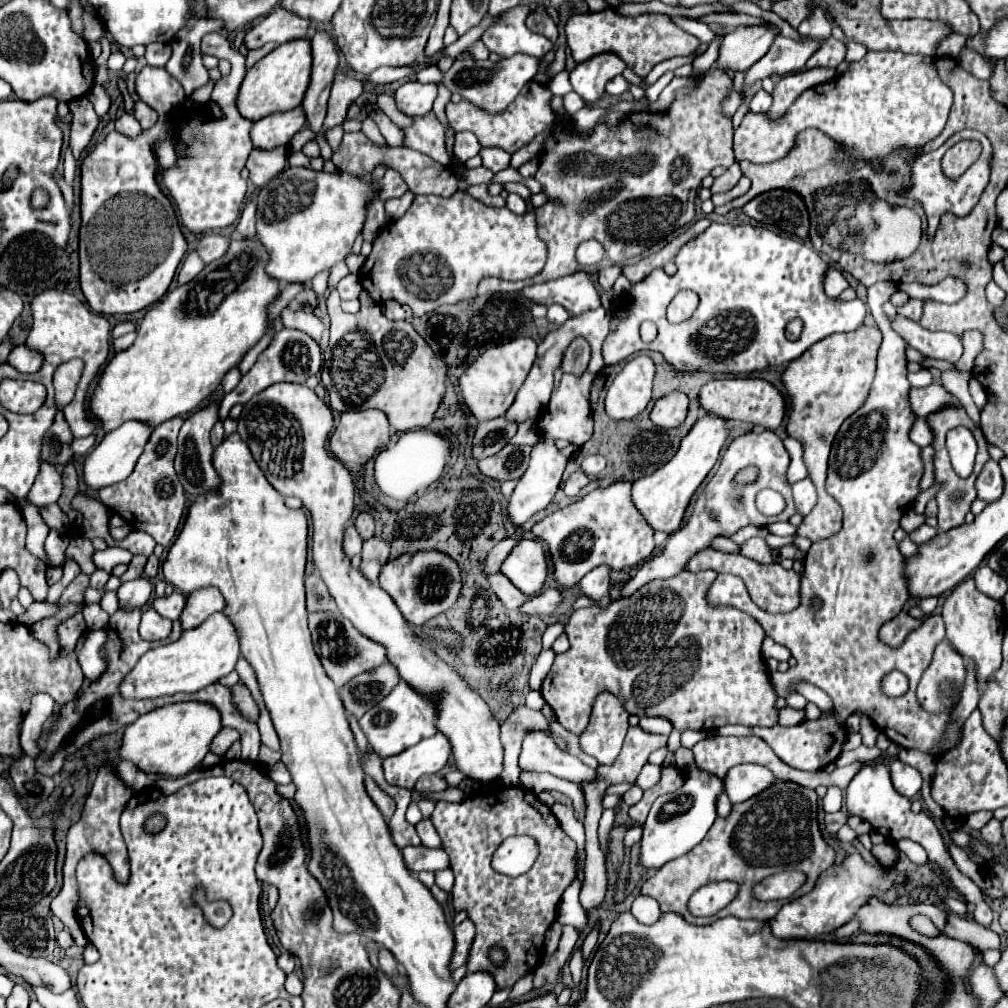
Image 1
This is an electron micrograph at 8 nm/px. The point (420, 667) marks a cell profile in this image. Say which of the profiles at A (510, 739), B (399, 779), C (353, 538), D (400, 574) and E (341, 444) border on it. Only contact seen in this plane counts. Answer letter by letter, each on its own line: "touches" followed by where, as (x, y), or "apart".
A: touches (503, 751)
B: touches (448, 740)
C: touches (342, 541)
D: touches (394, 603)
E: touches (329, 449)

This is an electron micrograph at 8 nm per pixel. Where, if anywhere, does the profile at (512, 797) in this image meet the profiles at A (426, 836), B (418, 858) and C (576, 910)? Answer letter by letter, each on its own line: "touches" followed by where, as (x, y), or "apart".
A: touches (436, 832)
B: touches (447, 856)
C: touches (561, 897)

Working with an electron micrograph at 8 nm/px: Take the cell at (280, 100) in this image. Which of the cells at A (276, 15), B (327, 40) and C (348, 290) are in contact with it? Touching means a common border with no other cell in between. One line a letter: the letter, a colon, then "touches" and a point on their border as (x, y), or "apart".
A: touches (290, 40)
B: touches (310, 72)
C: apart

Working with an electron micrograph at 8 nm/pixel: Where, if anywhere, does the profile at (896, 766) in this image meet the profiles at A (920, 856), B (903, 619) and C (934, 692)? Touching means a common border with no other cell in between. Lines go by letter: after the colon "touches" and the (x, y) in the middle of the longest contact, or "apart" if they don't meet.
A: apart
B: apart
C: apart

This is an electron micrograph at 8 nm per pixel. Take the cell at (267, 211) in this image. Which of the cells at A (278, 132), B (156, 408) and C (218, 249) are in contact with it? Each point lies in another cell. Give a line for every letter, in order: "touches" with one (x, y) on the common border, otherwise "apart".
A: apart
B: touches (267, 260)
C: apart

